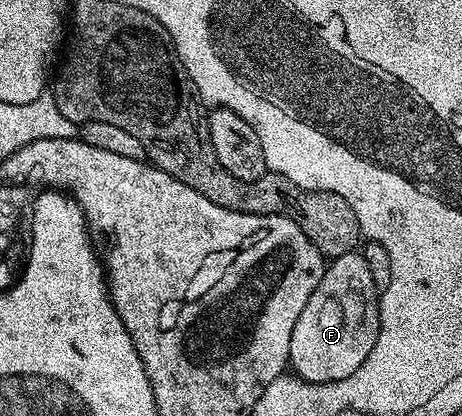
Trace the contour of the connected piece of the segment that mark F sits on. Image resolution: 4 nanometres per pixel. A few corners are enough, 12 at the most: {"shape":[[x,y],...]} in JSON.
{"shape":[[364,254],[326,266],[291,333],[304,383],[343,381],[379,337]]}

